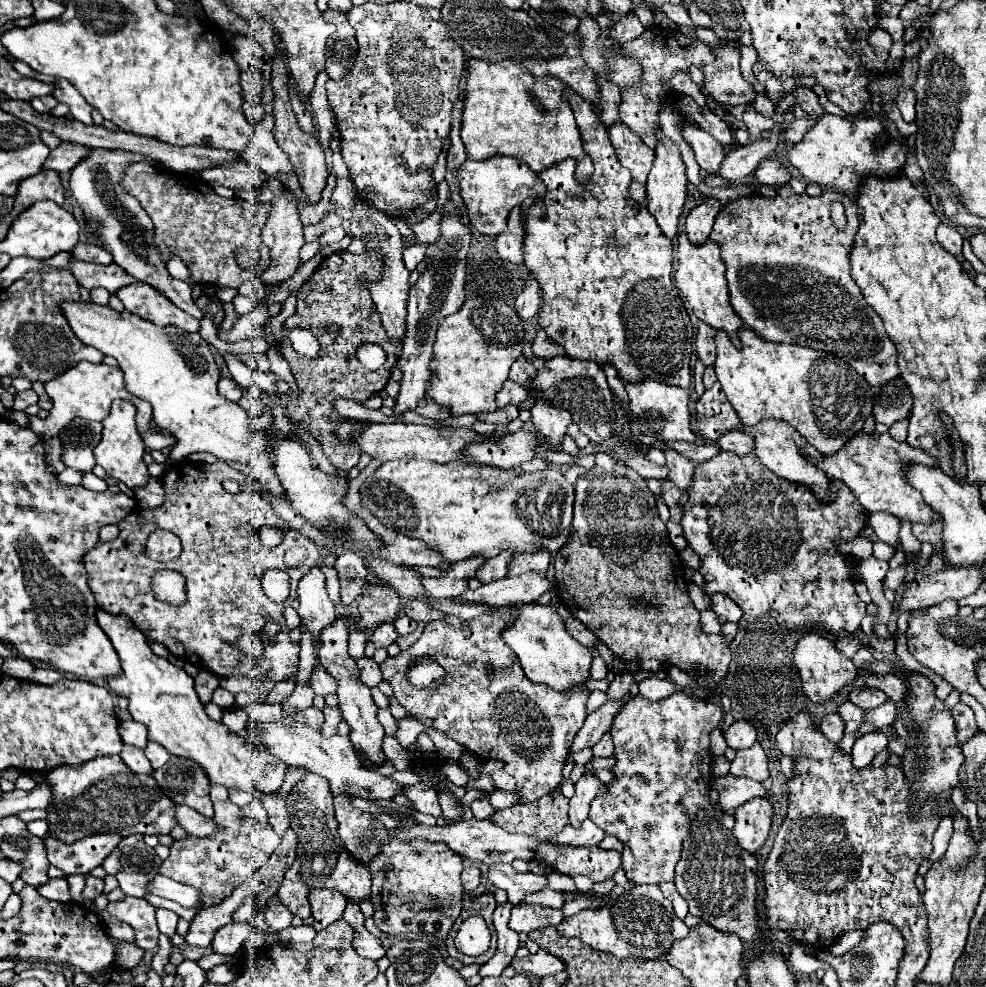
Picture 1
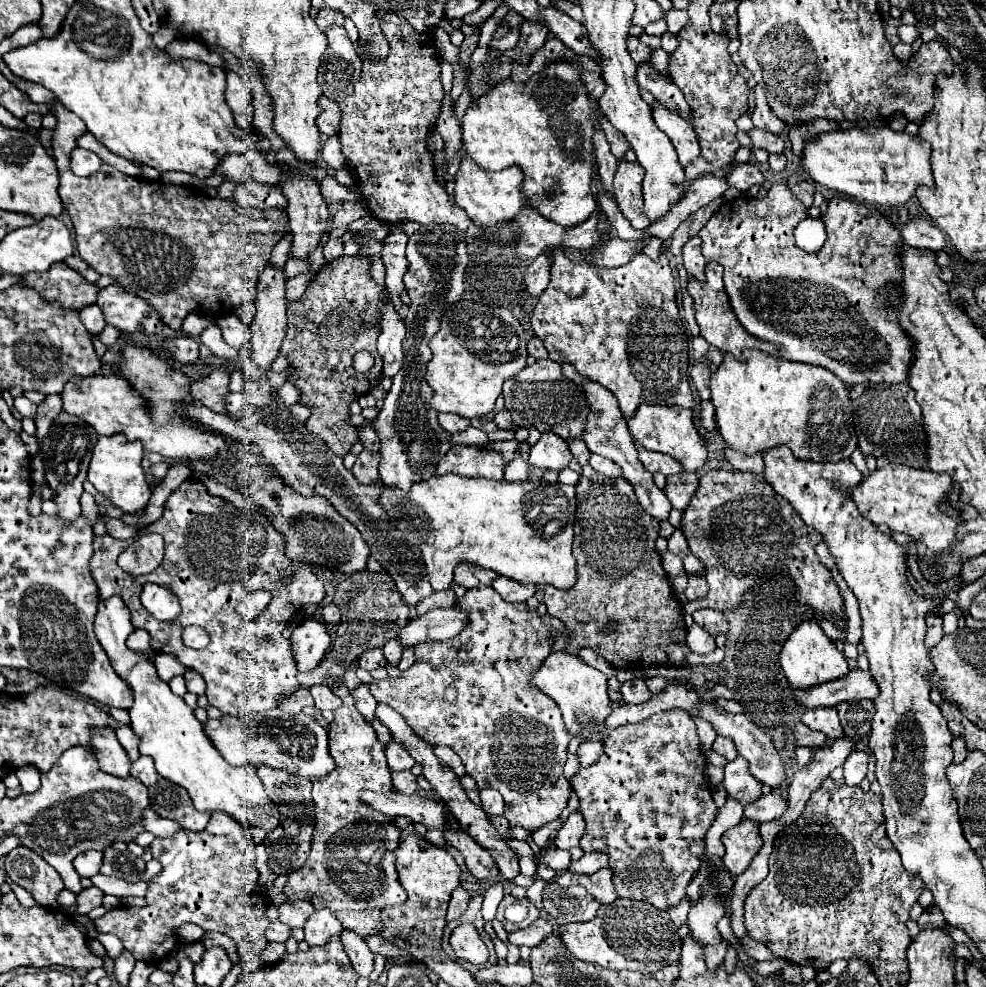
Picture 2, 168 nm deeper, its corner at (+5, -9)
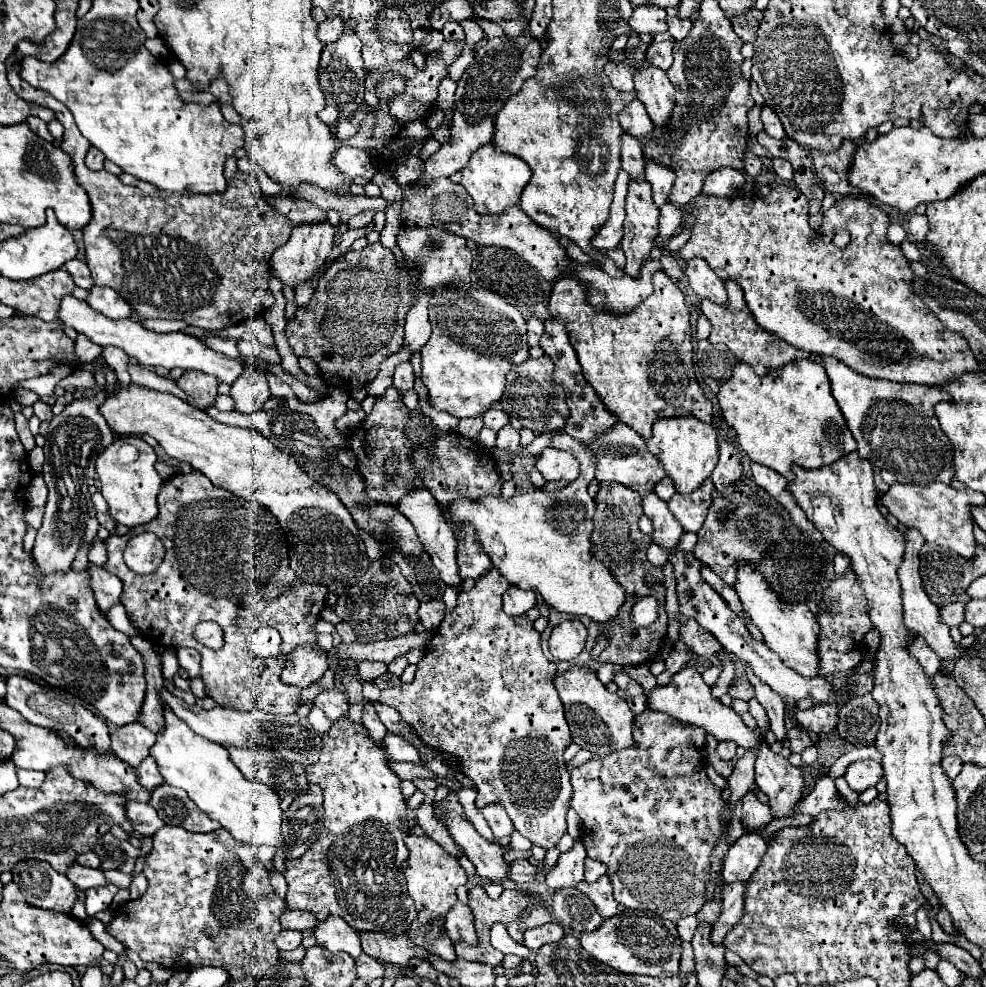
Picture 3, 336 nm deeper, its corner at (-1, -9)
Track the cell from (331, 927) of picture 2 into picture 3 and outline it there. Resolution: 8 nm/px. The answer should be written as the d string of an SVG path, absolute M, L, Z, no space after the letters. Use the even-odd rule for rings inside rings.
M330 915L326 921L320 921L314 929L314 937L320 947L326 947L328 951L344 951L352 957L358 957L362 953L358 933L336 915Z

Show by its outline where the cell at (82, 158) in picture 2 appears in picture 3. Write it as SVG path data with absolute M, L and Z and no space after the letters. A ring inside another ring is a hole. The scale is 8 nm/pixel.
M90 147L88 155L86 155L86 167L92 169L92 171L100 171L102 169L102 163L104 163L102 151L98 151L96 147Z

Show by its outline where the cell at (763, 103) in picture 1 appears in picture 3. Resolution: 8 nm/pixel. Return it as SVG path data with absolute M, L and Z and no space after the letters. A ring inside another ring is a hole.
M764 105L764 109L762 109L762 123L764 123L764 131L766 131L770 137L776 137L776 139L784 139L784 137L786 137L778 115L776 115L768 105Z

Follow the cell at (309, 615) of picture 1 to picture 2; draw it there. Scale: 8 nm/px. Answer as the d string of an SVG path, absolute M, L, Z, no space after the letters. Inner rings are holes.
M306 619L292 631L292 655L298 671L312 671L330 647L330 633L322 621Z

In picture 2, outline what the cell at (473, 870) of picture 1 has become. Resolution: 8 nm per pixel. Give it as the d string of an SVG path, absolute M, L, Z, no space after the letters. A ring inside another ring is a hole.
M458 887L458 889L452 893L452 899L450 899L450 905L448 905L446 921L460 919L460 917L462 917L462 913L466 911L468 901L470 901L470 893L468 893L468 891L464 891L462 887Z

